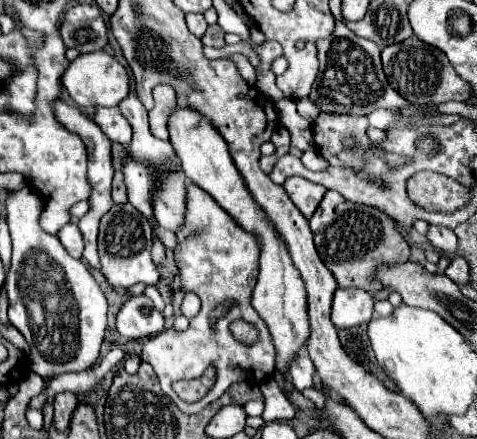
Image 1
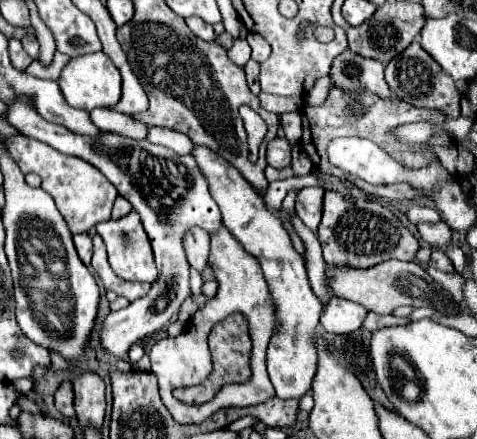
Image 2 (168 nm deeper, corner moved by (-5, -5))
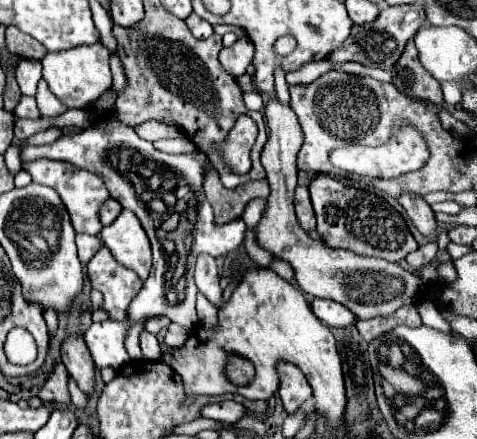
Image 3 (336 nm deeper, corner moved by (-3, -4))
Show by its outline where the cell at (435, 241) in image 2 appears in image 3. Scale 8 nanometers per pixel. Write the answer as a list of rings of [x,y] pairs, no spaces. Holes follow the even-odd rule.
[[[402,193],[398,197],[398,201],[402,203],[402,207],[406,209],[408,217],[412,219],[412,223],[418,227],[418,231],[422,235],[434,235],[436,231],[436,219],[434,219],[434,213],[430,209],[430,205],[418,197],[418,195],[412,195],[412,193]]]

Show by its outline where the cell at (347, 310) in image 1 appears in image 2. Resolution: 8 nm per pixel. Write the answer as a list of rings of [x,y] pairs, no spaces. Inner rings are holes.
[[[196,144],[192,148],[192,156],[196,158],[198,168],[210,186],[212,198],[218,202],[224,226],[244,246],[246,252],[258,258],[264,278],[268,282],[274,300],[274,316],[278,318],[276,332],[268,344],[268,374],[276,388],[276,396],[302,398],[310,390],[318,366],[318,352],[316,352],[318,324],[322,322],[324,330],[330,334],[350,334],[362,326],[368,310],[358,302],[332,296],[324,306],[324,314],[322,314],[322,304],[314,296],[306,276],[304,258],[302,254],[296,252],[288,230],[282,226],[280,216],[276,212],[270,212],[262,196],[256,192],[256,188],[248,186],[246,178],[232,164],[228,164],[224,158],[212,152],[208,146]]]

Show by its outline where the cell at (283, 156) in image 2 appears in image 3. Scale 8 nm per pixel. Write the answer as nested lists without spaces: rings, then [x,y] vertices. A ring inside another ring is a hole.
[[[270,99],[264,105],[264,119],[268,125],[268,143],[262,151],[262,165],[270,183],[270,197],[266,209],[254,229],[256,243],[266,249],[274,259],[284,259],[292,265],[294,277],[302,291],[312,297],[332,299],[348,307],[358,319],[372,319],[390,315],[402,305],[418,301],[422,281],[412,271],[374,257],[362,257],[346,249],[332,249],[324,241],[314,241],[296,221],[294,215],[294,189],[296,189],[296,155],[302,147],[304,133],[296,113],[290,105]]]

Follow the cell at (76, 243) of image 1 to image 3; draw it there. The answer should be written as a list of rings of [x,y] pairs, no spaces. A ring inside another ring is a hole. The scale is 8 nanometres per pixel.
[[[80,233],[80,235],[76,235],[76,247],[78,247],[78,257],[80,257],[80,261],[82,261],[82,263],[88,263],[88,261],[98,253],[98,249],[102,247],[102,241],[100,241],[98,237]]]

